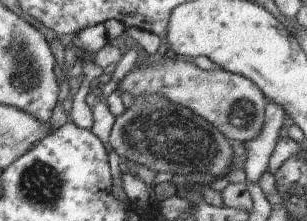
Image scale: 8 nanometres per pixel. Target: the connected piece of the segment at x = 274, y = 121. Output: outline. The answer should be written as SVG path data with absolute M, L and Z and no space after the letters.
M269 102L266 107L264 126L260 134L248 142L243 142L246 147L246 182L258 184L262 175L268 169L269 157L277 146L282 130L285 128L284 108L280 104Z

